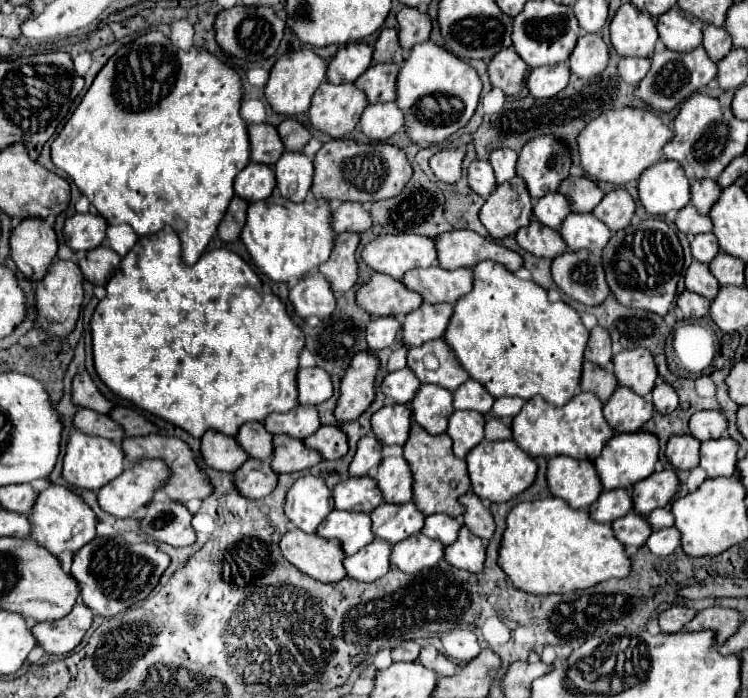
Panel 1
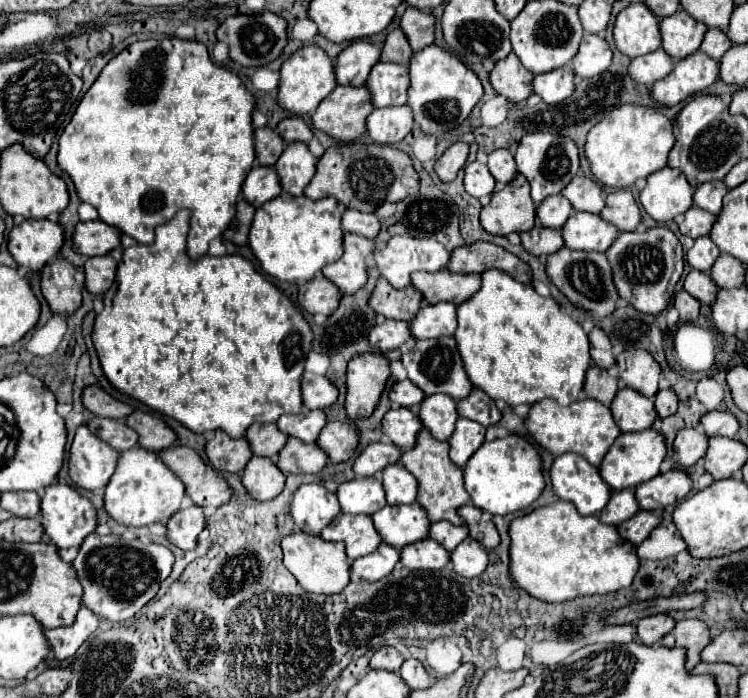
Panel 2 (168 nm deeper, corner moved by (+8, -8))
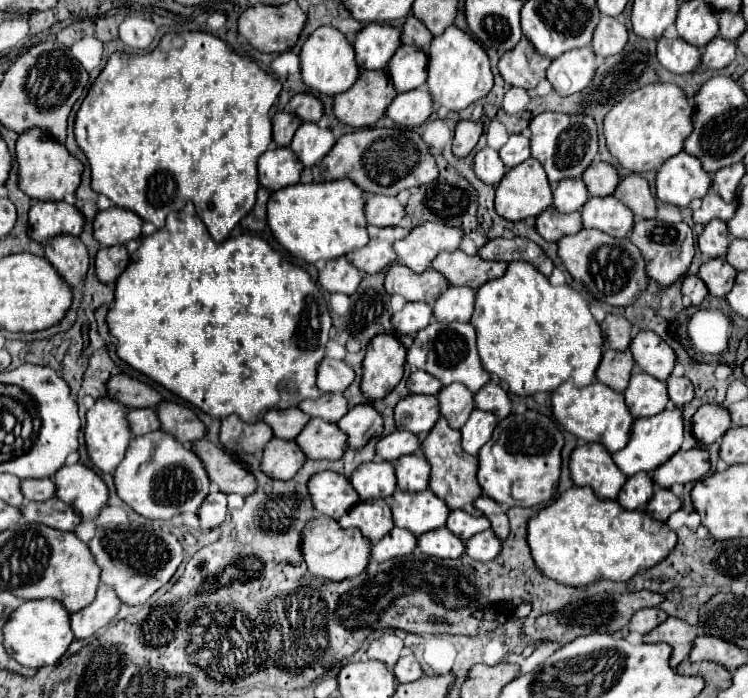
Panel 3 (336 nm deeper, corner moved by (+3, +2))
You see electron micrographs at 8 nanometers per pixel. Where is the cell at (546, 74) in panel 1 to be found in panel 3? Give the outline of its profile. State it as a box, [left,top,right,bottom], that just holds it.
[546,45,596,95]

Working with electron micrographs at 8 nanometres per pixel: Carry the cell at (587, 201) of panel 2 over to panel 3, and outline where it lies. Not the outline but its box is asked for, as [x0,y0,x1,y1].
[582,159,620,197]

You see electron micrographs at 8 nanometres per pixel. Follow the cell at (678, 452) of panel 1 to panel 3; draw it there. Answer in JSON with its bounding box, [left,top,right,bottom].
[692,405,732,445]

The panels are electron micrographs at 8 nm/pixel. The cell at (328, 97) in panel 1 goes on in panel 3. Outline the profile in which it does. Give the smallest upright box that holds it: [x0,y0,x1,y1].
[334,69,396,127]

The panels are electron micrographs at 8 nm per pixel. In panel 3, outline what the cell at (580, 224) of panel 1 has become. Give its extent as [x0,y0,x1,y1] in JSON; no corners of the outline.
[582,195,634,237]

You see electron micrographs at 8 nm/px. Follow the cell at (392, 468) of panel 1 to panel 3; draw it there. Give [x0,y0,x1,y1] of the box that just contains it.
[396,455,430,491]

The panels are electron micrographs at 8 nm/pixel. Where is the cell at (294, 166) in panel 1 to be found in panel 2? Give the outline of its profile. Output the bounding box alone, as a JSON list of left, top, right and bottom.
[275,145,317,197]

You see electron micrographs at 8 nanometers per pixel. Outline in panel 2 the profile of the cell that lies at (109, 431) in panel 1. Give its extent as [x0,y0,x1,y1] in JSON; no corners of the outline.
[89,417,137,453]

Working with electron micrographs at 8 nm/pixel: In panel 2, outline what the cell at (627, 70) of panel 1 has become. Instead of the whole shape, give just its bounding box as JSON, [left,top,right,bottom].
[627,49,673,85]

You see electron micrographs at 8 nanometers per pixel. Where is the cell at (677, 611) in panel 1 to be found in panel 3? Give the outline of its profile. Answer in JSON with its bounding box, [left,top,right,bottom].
[626,607,668,635]

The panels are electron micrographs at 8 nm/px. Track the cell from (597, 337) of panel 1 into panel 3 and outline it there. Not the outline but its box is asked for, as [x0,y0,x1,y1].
[600,315,632,351]

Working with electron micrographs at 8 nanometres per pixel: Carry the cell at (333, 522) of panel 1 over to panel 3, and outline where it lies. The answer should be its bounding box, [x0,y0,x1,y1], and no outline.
[338,499,394,543]

